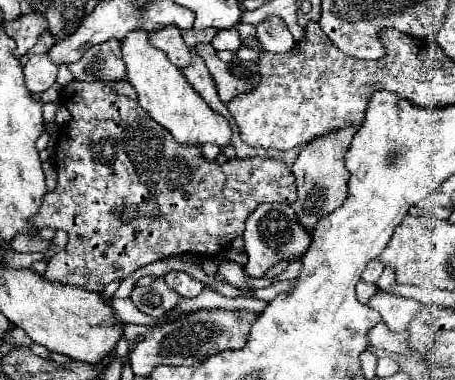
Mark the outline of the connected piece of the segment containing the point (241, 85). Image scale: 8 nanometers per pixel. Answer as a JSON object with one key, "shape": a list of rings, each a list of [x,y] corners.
{"shape":[[[199,45],[199,47],[195,47],[195,53],[205,59],[207,69],[211,71],[211,75],[217,83],[219,99],[223,103],[229,103],[233,97],[253,91],[255,85],[259,83],[261,75],[257,71],[255,61],[225,63],[217,57],[217,51],[213,49],[213,45]]]}

